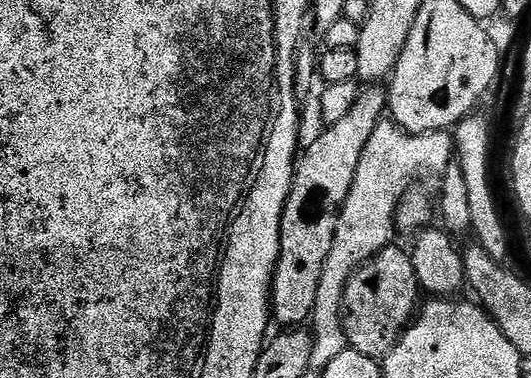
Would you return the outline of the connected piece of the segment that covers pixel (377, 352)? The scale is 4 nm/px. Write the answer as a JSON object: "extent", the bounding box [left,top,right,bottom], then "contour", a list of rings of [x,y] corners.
{"extent":[343,243,421,359],"contour":[[[392,243],[375,257],[360,265],[345,287],[343,330],[347,344],[361,355],[376,359],[387,357],[420,308],[421,290],[417,271],[413,271],[411,254]]]}

